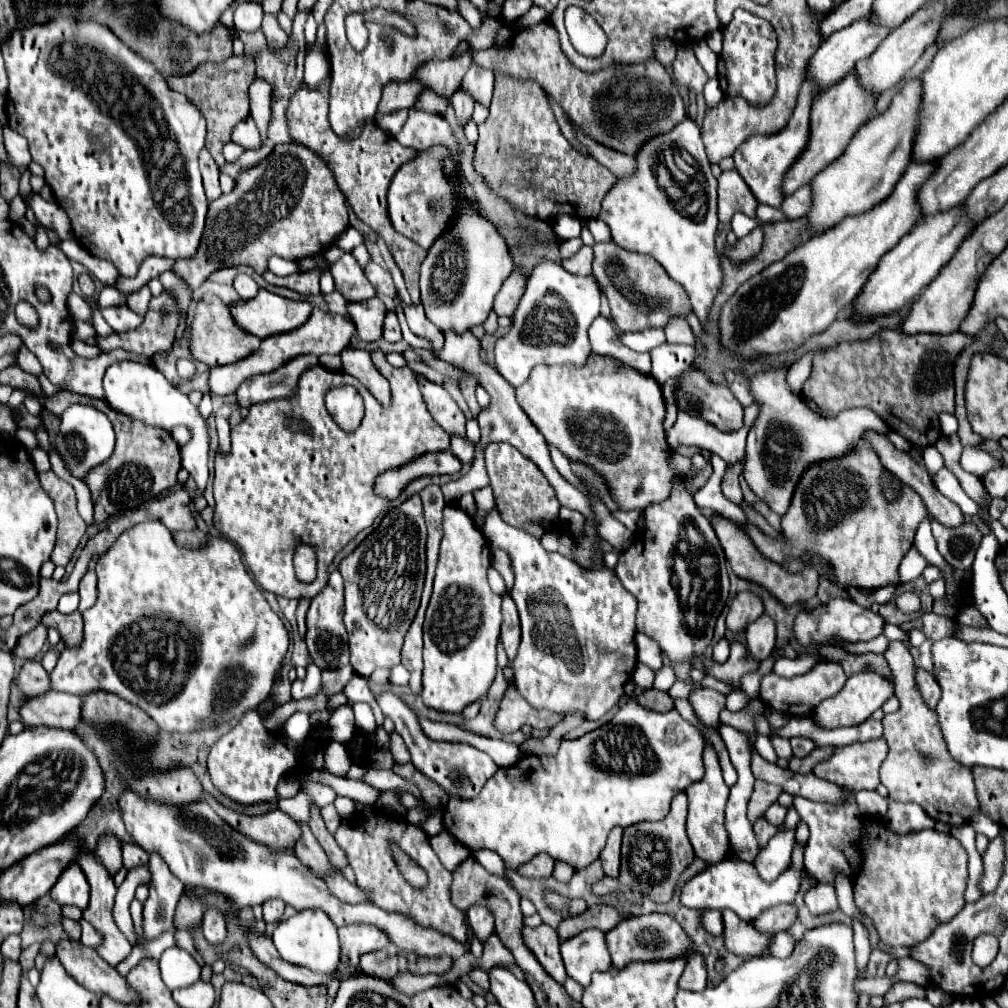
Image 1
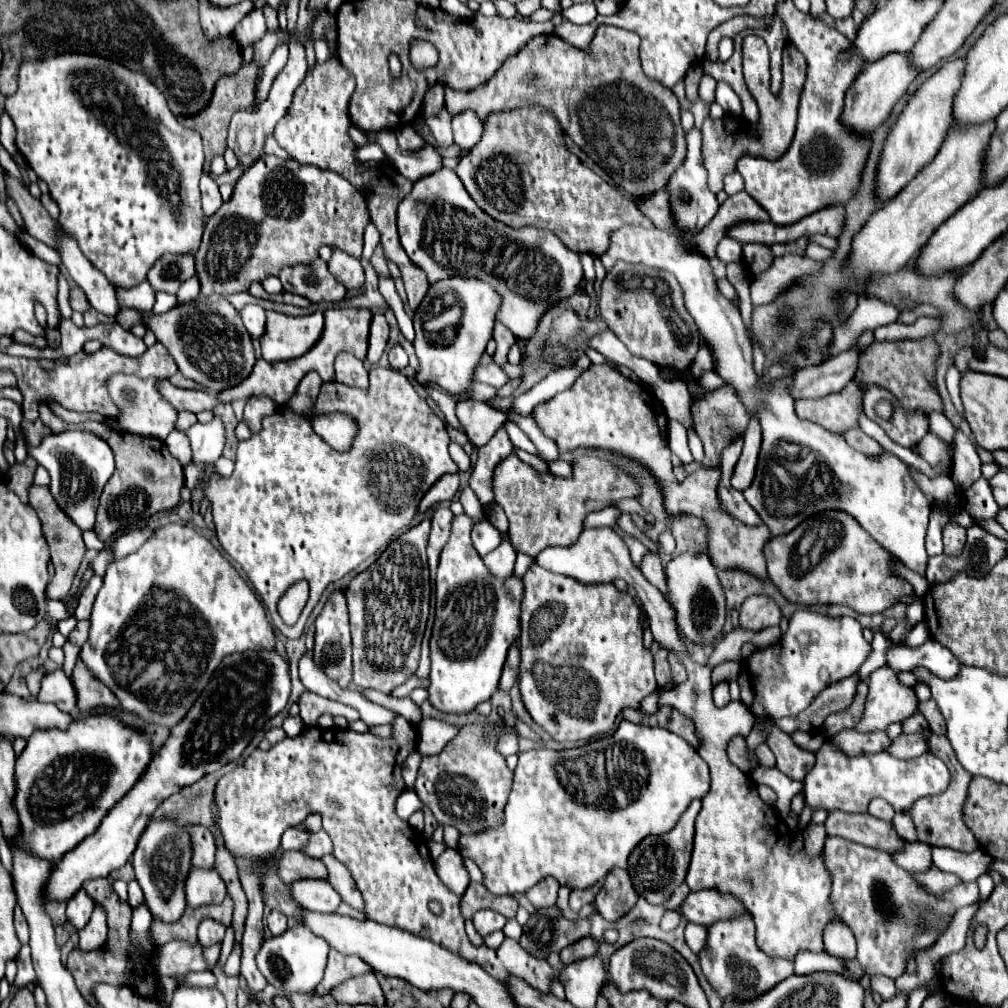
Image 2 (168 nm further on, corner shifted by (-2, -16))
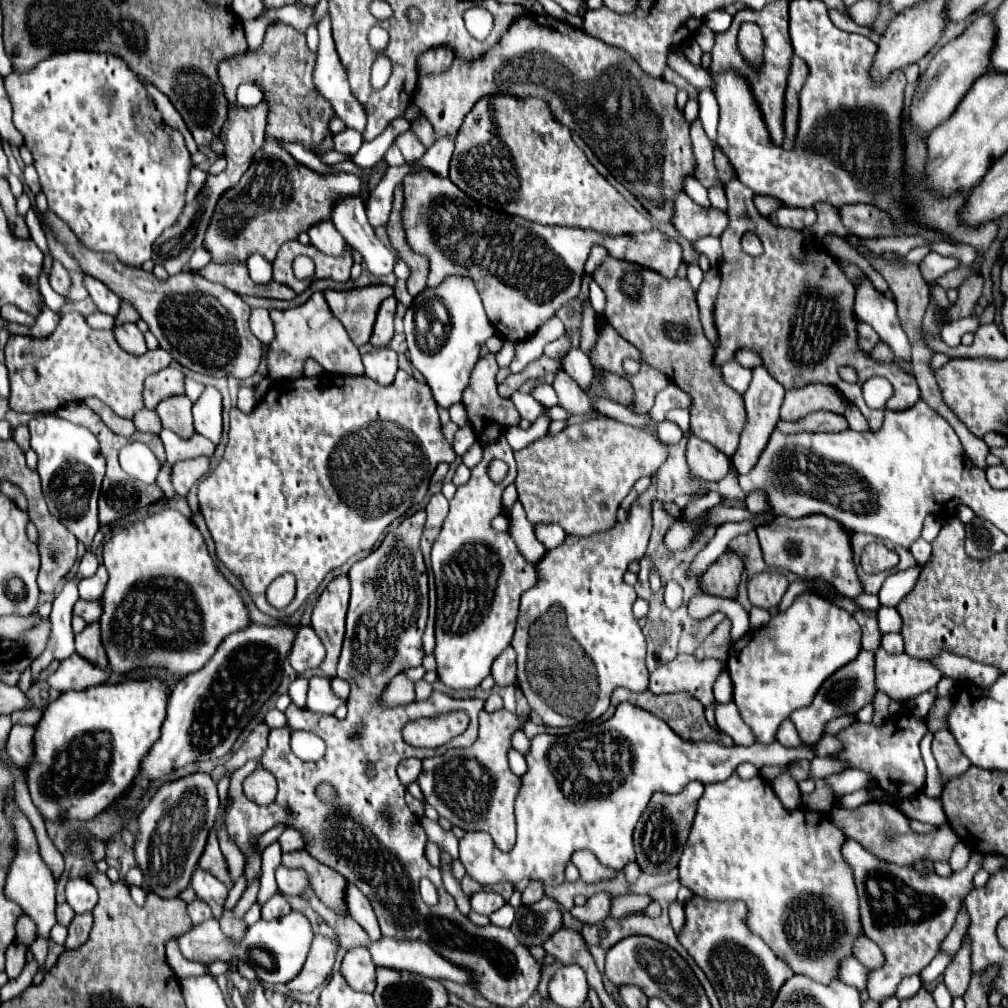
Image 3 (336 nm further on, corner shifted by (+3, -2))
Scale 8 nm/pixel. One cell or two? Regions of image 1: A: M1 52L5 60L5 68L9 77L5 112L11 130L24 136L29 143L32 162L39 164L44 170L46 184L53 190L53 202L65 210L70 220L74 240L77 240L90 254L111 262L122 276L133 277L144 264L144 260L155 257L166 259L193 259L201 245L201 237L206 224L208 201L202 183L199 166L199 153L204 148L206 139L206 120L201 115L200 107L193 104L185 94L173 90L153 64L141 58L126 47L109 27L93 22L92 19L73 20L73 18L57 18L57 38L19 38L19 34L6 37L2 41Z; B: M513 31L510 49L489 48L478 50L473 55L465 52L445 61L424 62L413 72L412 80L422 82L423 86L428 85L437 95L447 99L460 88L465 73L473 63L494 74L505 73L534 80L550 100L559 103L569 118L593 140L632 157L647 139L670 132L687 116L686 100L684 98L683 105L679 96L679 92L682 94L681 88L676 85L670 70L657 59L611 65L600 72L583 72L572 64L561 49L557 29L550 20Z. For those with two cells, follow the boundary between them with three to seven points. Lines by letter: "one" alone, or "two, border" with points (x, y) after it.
A: one
B: one

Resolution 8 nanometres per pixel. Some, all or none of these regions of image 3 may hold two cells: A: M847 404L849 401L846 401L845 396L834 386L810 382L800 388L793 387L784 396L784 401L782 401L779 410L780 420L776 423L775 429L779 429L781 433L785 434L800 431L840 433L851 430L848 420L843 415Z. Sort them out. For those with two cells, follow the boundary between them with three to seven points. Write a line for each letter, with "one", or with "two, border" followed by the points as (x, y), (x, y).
A: two, border (842, 415), (833, 411), (819, 410), (813, 411), (797, 421), (780, 419)

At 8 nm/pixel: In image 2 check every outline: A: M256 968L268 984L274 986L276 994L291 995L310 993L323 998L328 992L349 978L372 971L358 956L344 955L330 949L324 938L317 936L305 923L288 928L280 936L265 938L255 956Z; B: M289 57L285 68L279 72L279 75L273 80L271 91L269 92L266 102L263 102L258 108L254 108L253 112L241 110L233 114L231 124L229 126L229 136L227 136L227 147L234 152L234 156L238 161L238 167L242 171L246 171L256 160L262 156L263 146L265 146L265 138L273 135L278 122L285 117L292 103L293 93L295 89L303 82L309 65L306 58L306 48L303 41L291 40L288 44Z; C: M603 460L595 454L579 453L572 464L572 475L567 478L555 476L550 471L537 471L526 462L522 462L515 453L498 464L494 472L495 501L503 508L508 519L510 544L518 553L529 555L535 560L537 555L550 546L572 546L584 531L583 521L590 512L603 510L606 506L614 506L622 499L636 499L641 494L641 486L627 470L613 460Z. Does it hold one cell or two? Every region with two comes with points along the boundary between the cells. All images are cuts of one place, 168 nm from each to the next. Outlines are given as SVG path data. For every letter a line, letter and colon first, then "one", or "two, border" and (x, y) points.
A: two, border (330, 949), (322, 978), (311, 993)
B: one
C: one

